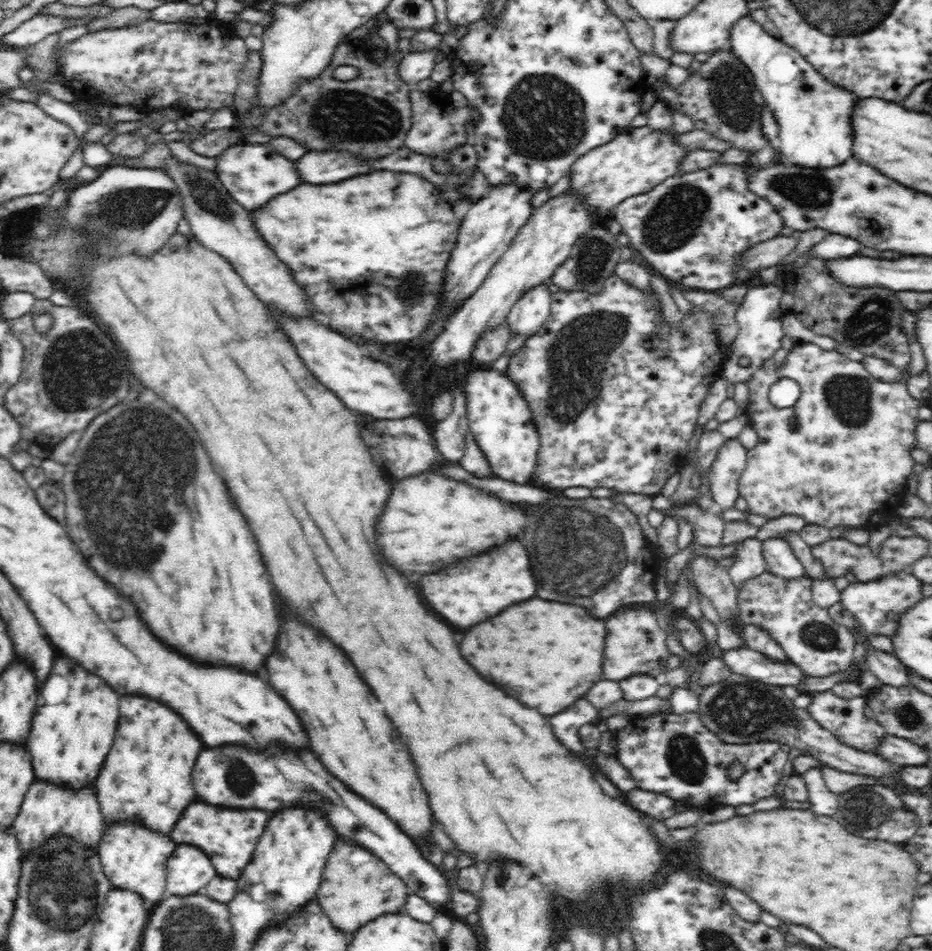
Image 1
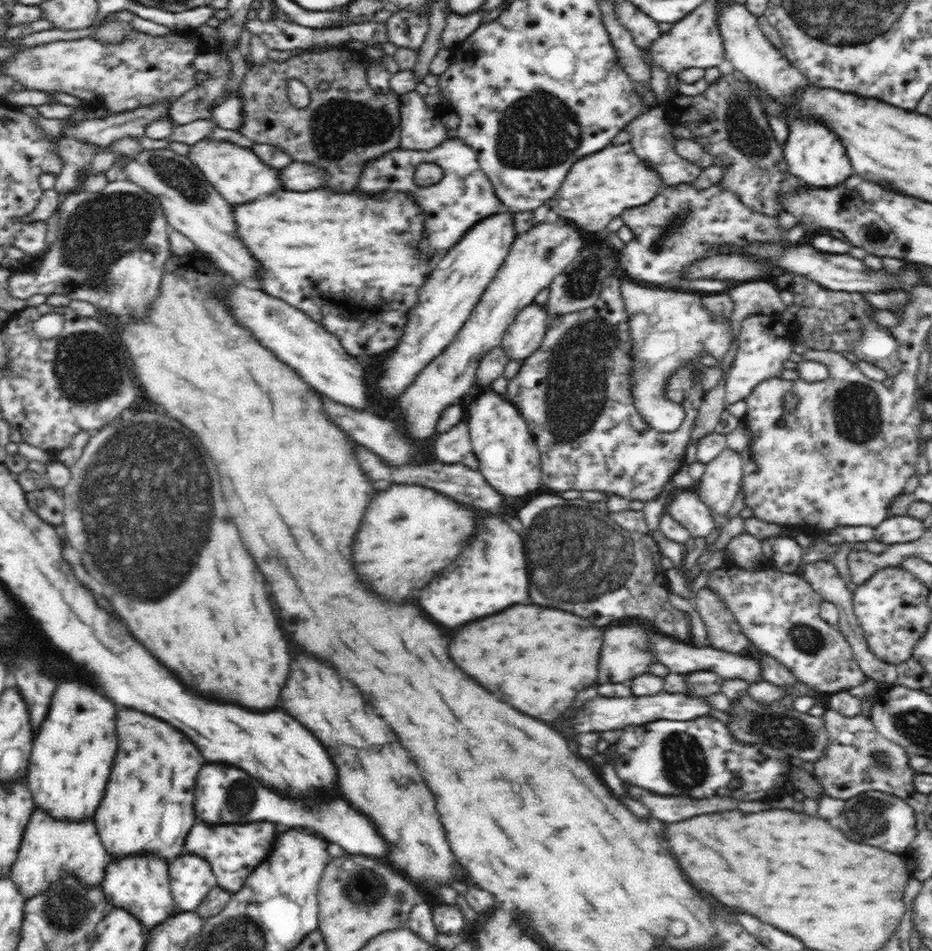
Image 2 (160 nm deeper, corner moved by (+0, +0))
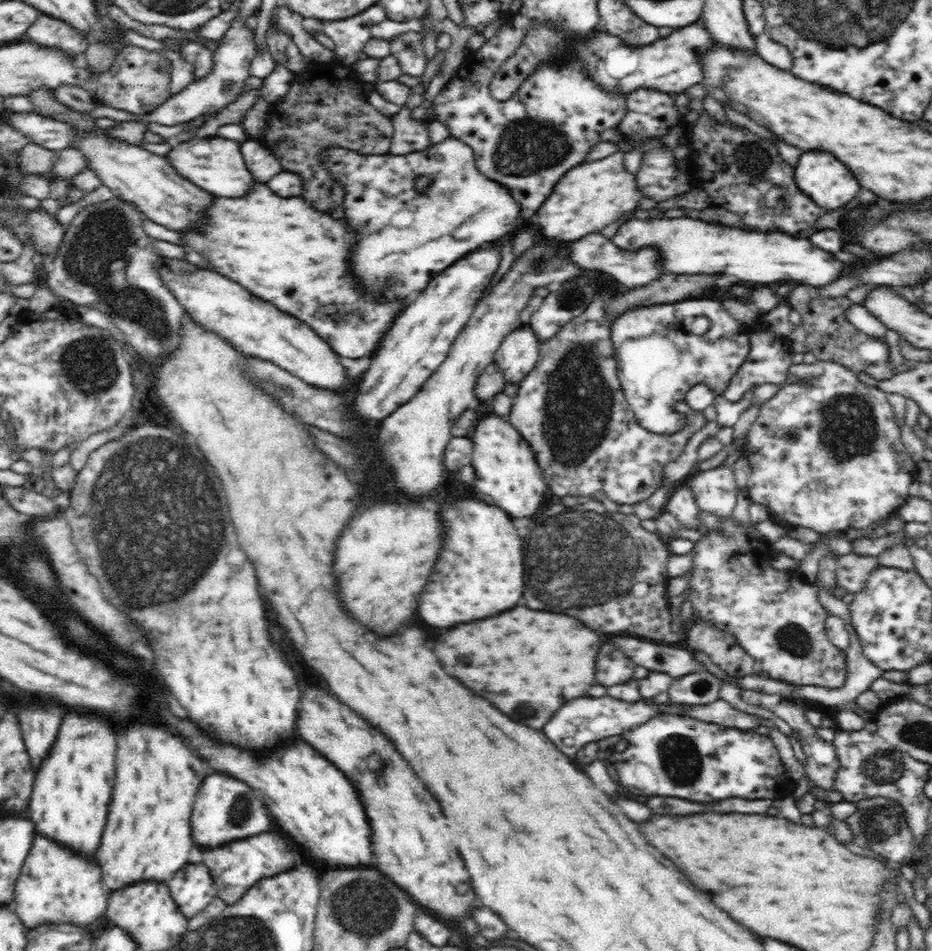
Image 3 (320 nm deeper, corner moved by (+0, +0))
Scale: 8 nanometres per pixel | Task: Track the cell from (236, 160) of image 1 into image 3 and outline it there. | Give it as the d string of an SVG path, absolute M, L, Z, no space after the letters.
M218 136L193 138L186 142L174 143L172 150L165 157L180 176L214 196L238 198L258 183L246 166L241 145L234 140Z

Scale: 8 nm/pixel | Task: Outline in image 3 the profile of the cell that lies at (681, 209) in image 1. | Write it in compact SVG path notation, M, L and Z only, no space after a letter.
M592 232L588 236L580 238L567 244L565 252L567 260L573 262L579 269L583 270L600 270L610 274L616 282L628 286L628 288L636 288L636 286L646 286L652 280L660 278L660 260L657 250L653 246L640 248L636 252L631 250L622 250L619 246L610 243L610 240L603 236L600 232Z

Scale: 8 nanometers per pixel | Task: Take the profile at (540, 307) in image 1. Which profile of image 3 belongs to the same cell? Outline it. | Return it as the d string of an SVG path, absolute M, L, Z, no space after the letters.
M529 324L514 328L504 337L493 362L500 367L505 383L520 385L528 377L536 367L540 345Z

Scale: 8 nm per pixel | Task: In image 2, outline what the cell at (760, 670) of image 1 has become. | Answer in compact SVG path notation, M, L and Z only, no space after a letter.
M653 632L647 636L647 640L651 642L651 648L654 650L658 662L664 664L668 668L668 672L688 674L698 670L710 670L723 679L740 678L748 681L748 684L762 680L761 664L757 659L748 657L748 655L732 654L710 646L694 646L667 636L658 637Z

